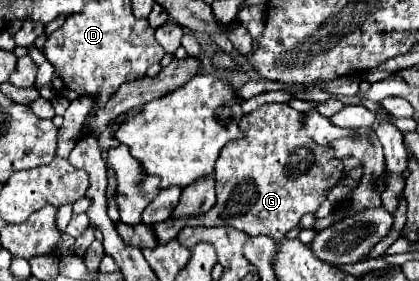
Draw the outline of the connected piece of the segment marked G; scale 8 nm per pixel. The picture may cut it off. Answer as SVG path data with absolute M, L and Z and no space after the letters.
M266 103L262 107L258 107L256 111L248 113L242 117L242 131L244 137L232 139L224 145L224 149L220 151L220 157L216 161L216 205L198 217L190 217L190 219L168 219L162 223L154 225L154 233L160 245L170 243L172 239L176 239L178 231L184 225L228 225L234 227L238 231L244 231L246 235L268 235L276 241L282 241L284 235L296 227L300 223L300 219L306 213L316 213L320 203L326 199L328 191L340 181L342 173L344 173L344 165L340 159L336 159L332 147L328 145L318 145L306 131L304 121L306 121L306 113L292 109L288 103Z

